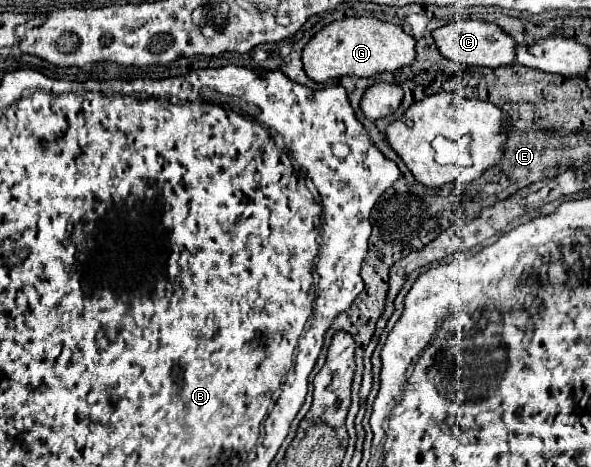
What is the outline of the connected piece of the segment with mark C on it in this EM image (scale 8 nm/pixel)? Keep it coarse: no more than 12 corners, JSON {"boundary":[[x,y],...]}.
{"boundary":[[451,21],[431,33],[443,57],[479,67],[515,63],[495,23]]}

